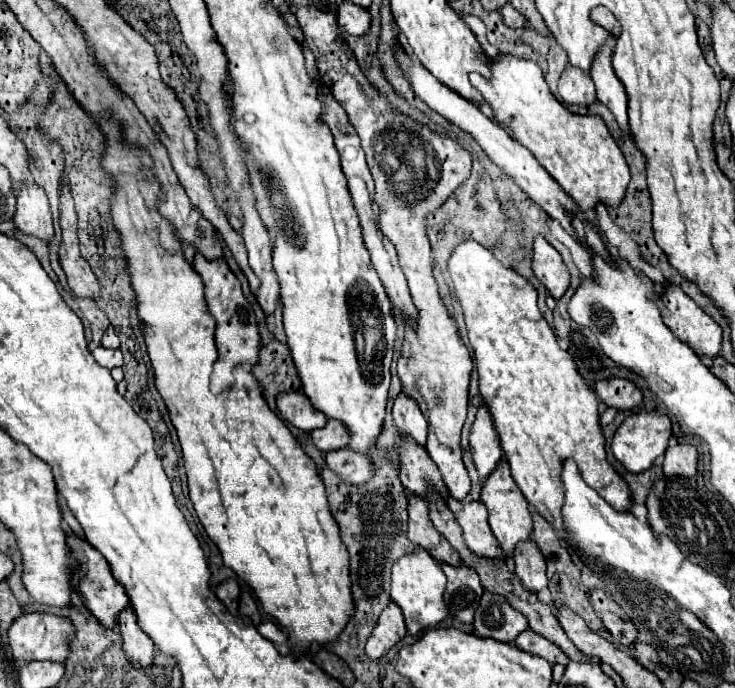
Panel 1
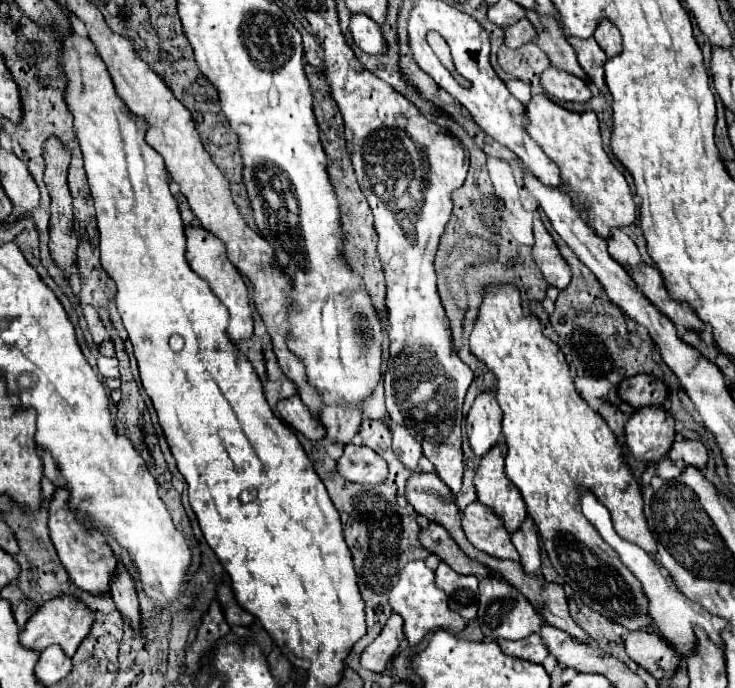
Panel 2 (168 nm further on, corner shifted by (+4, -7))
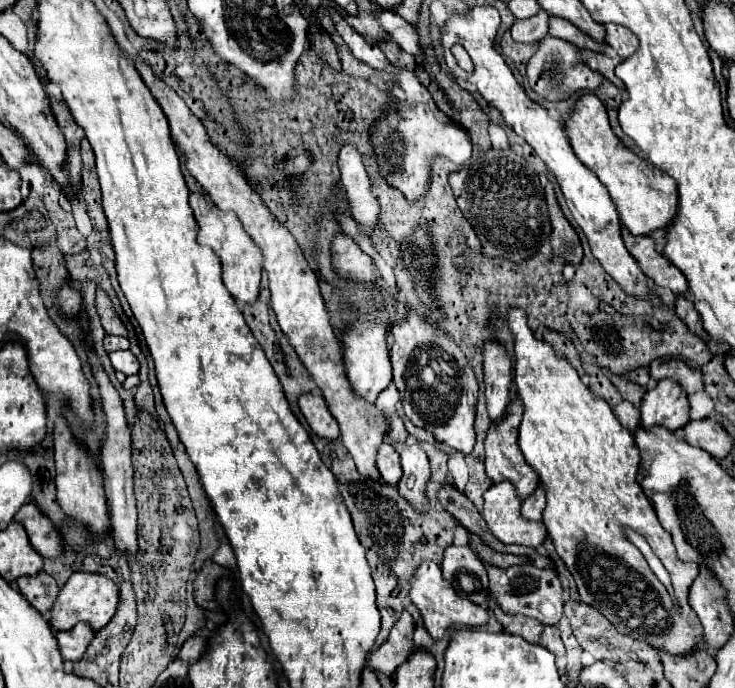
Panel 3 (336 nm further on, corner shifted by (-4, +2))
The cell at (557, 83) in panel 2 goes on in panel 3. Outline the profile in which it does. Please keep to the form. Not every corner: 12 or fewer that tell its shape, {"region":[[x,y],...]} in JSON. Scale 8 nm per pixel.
{"region":[[545,36],[527,64],[545,100],[595,90],[591,70],[571,42]]}

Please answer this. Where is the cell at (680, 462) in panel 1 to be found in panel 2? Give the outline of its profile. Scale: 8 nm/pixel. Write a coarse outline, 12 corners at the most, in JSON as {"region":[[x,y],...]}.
{"region":[[677,441],[671,461],[697,469],[707,463],[707,449],[699,441]]}

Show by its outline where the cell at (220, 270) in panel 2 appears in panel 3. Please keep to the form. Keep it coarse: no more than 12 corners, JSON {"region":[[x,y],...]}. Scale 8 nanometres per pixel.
{"region":[[191,192],[197,242],[221,258],[243,304],[259,296],[261,250],[233,212]]}

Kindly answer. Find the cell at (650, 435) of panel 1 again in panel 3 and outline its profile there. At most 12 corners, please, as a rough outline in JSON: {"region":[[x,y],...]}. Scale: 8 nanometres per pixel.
{"region":[[659,380],[641,402],[641,422],[671,432],[689,422],[677,380]]}

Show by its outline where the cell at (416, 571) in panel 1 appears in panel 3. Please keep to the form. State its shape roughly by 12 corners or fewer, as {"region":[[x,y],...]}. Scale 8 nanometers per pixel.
{"region":[[435,562],[411,580],[433,640],[453,626],[487,624],[487,608],[461,598]]}

